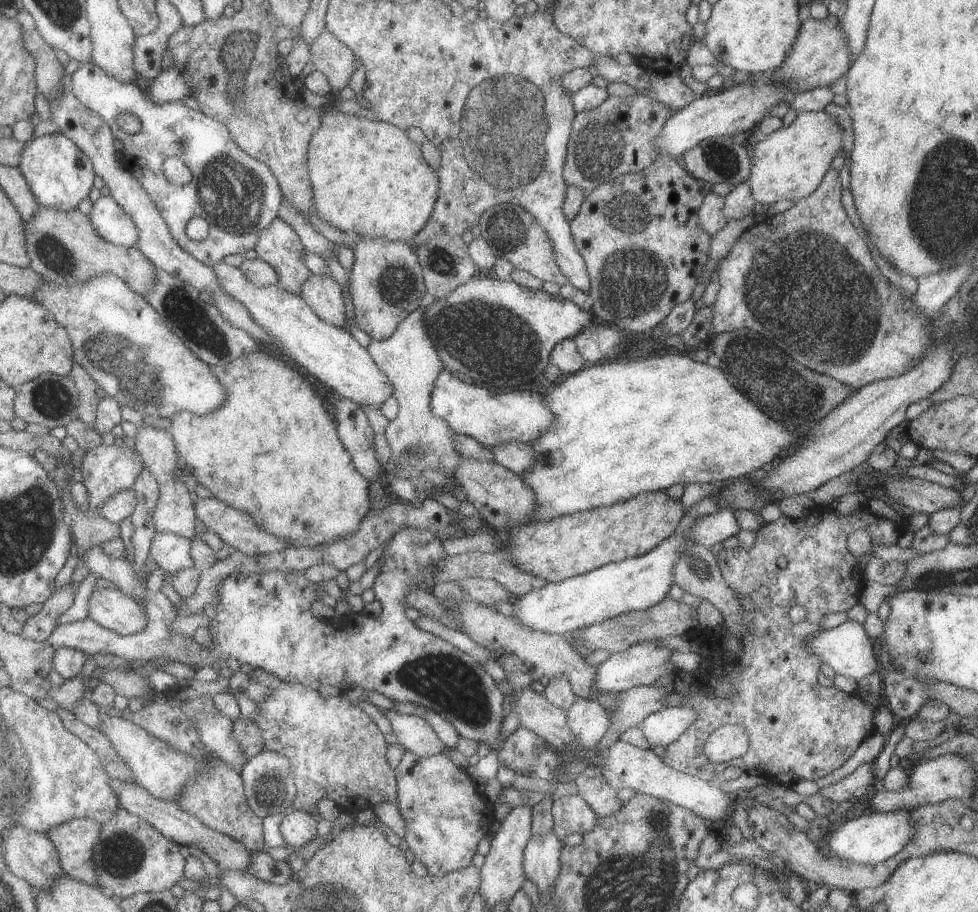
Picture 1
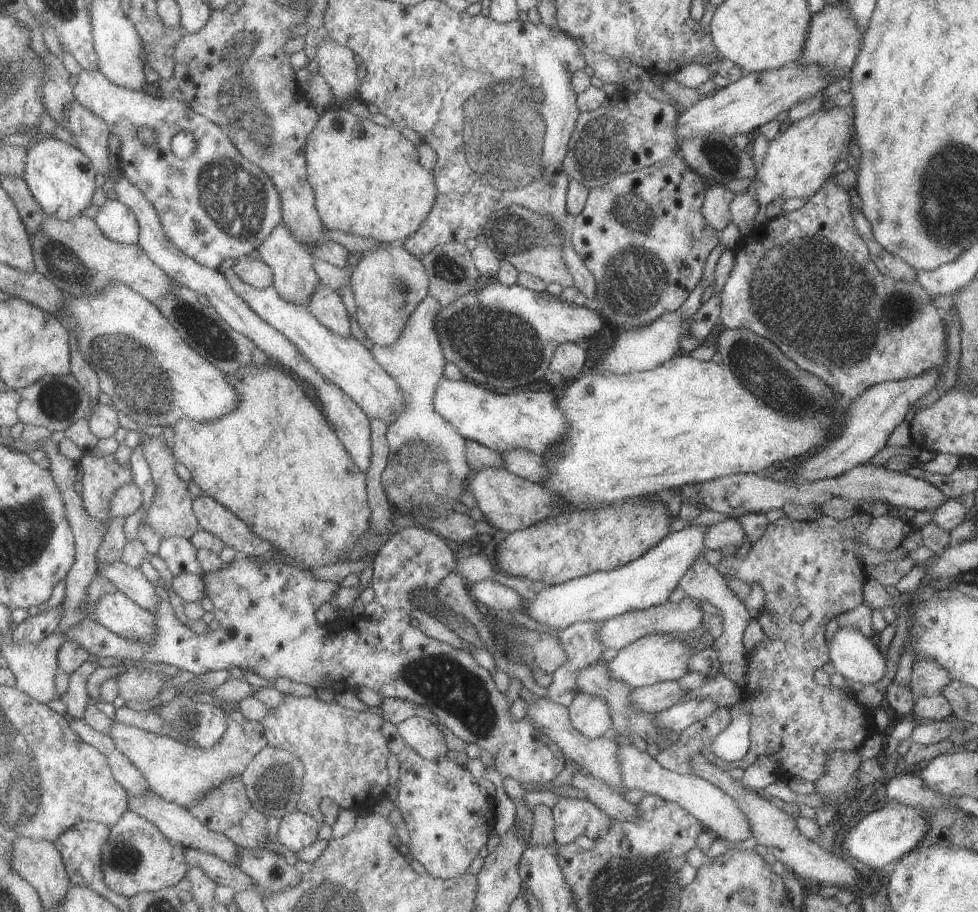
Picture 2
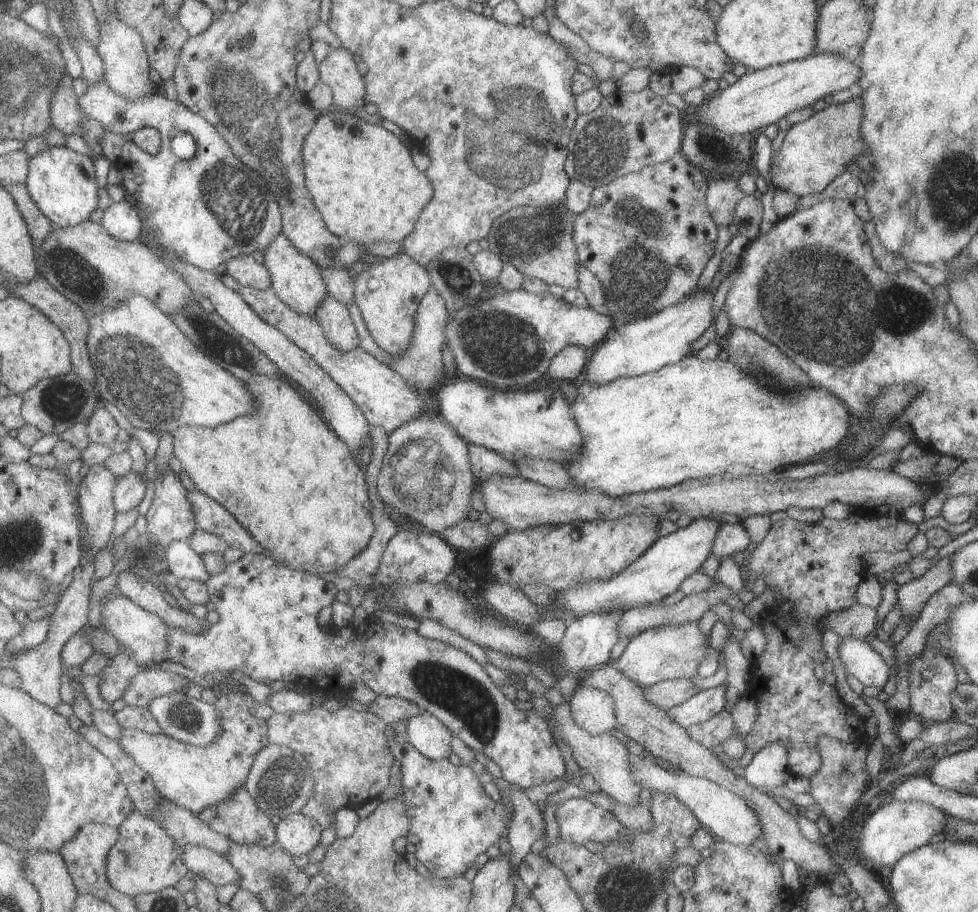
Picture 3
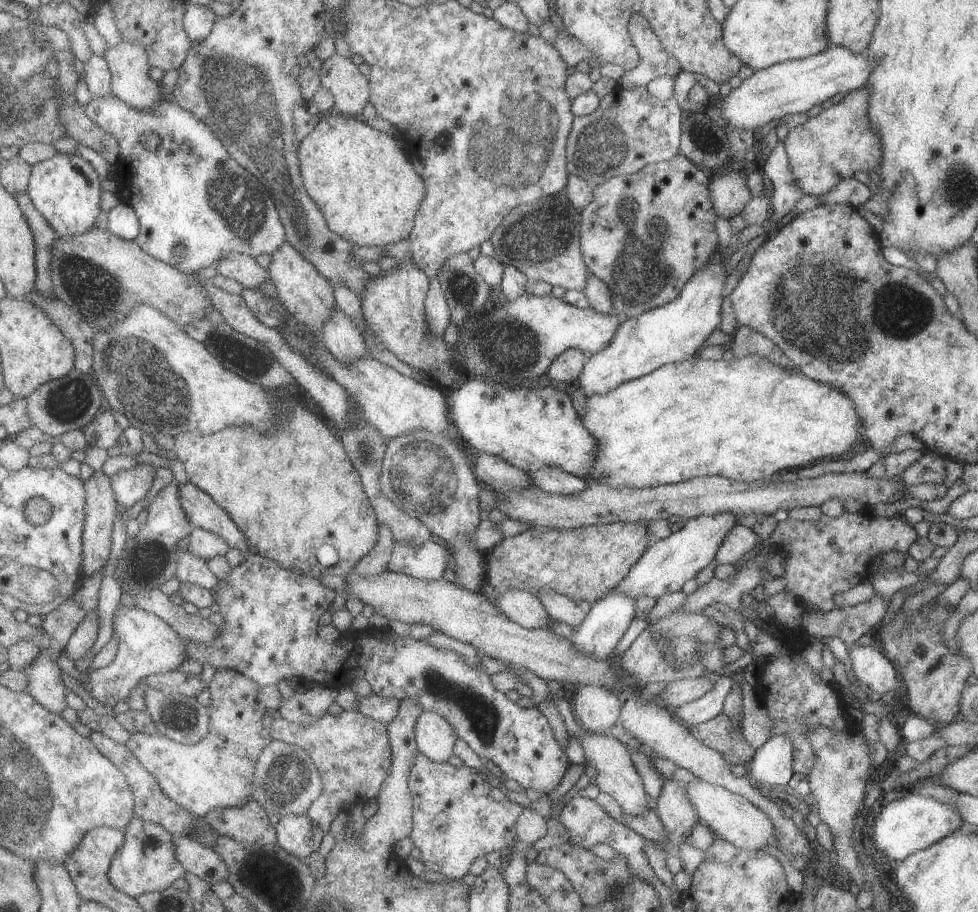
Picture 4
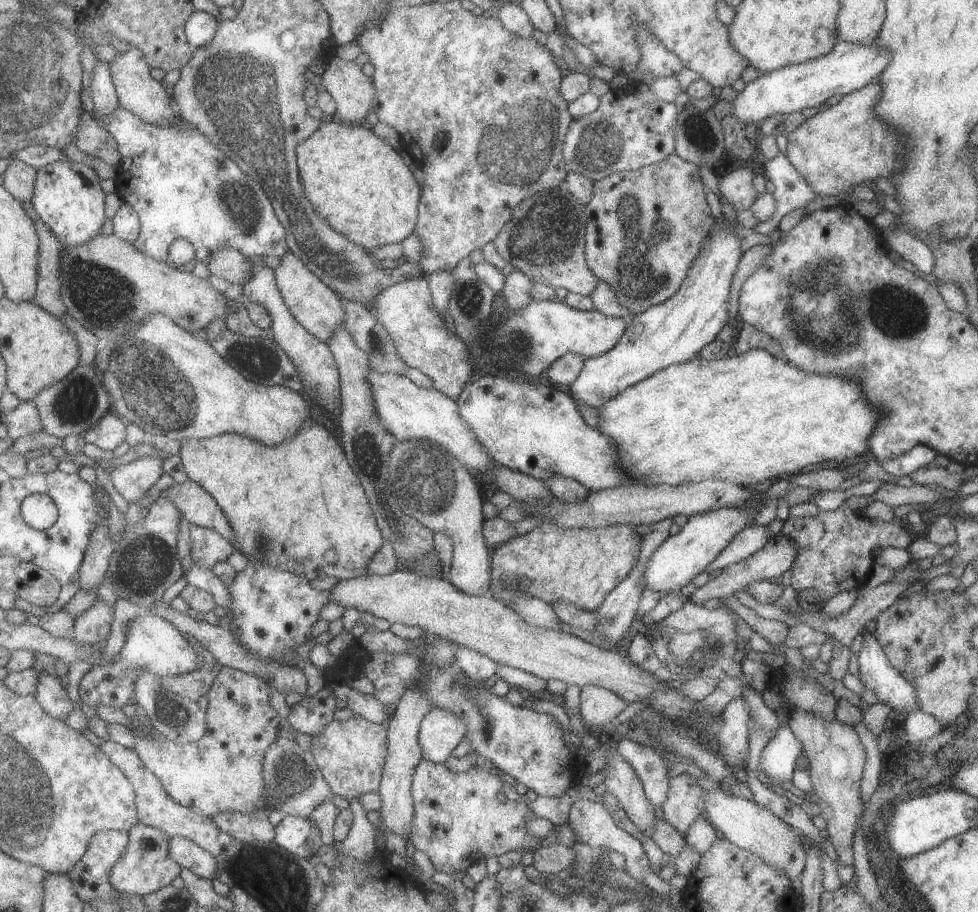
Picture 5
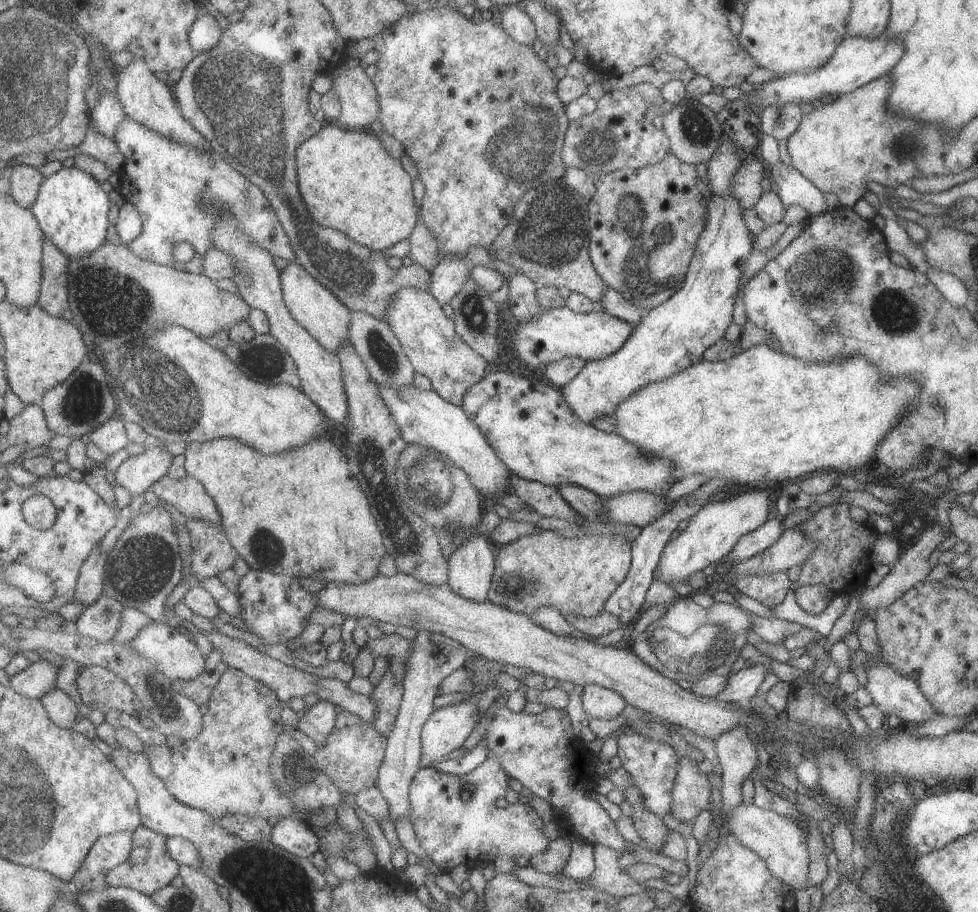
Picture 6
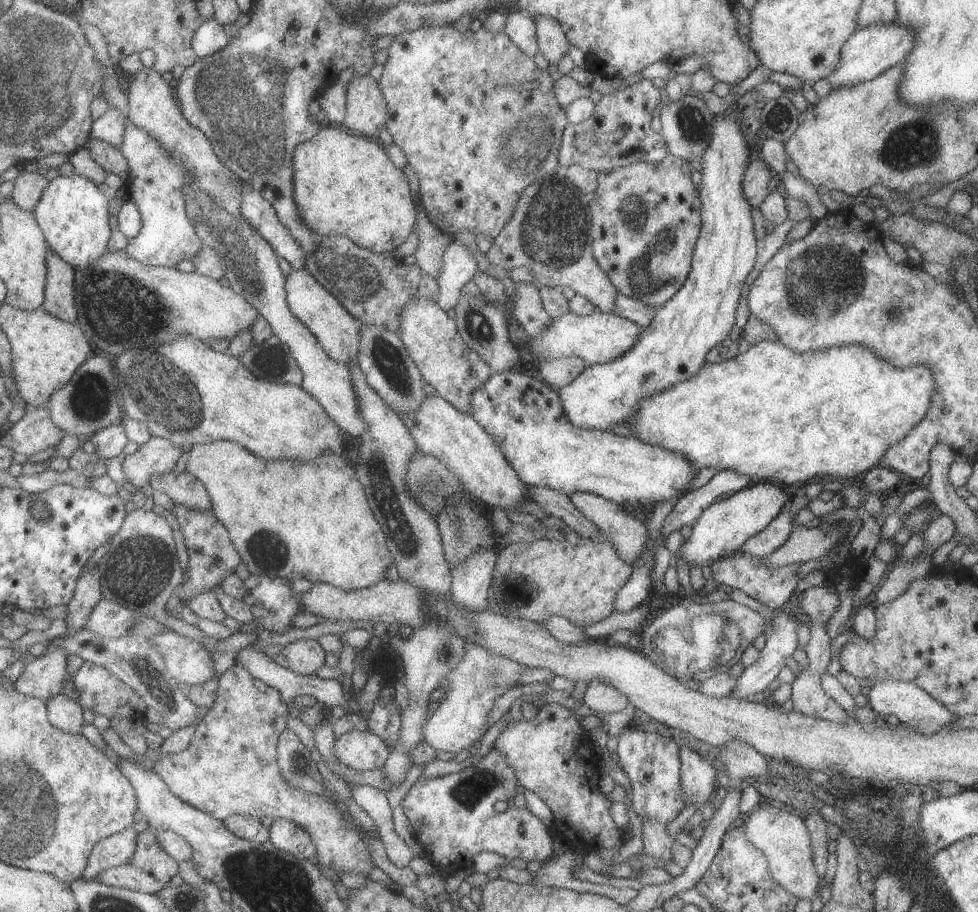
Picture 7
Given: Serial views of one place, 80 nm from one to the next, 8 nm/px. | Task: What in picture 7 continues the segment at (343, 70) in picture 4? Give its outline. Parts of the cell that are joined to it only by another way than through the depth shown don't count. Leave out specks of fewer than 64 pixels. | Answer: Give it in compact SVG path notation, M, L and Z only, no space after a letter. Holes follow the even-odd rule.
M369 74L353 75L346 100L347 115L342 127L353 134L378 140L389 117L387 102L379 82Z

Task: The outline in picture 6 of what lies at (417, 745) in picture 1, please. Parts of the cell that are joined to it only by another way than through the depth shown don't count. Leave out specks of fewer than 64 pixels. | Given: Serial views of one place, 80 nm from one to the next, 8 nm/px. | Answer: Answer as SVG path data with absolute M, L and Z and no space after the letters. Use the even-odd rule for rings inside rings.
M469 701L434 710L422 728L422 766L432 766L463 746L481 717L476 704Z

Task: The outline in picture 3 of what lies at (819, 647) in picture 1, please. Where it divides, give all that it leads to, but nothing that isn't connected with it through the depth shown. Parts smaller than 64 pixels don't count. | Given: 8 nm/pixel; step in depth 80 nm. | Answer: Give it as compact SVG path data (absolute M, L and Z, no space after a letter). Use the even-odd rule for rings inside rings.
M854 636L840 638L838 654L846 673L858 679L865 688L884 689L890 678L890 666L866 639Z

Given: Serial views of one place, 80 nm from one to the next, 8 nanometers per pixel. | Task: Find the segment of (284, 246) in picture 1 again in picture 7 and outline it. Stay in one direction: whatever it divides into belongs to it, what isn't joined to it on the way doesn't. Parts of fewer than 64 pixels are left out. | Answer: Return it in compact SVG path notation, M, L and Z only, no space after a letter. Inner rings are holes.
M308 269L293 270L287 276L286 290L287 303L292 314L308 327L328 356L348 367L358 365L361 326L363 325L360 320L353 317L330 291L308 272Z

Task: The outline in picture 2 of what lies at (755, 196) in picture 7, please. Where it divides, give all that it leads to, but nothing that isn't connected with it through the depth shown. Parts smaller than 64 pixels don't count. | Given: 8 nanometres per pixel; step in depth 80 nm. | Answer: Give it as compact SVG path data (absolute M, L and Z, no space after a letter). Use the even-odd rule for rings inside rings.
M709 182L702 206L702 216L719 234L733 222L732 216L730 216L730 204L734 200L734 196L736 194L732 190L728 190L726 186Z

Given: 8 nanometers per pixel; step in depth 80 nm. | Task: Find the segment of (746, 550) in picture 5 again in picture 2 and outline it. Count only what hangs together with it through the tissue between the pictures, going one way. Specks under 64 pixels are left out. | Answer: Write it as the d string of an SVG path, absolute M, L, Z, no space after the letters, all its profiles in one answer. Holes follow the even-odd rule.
M729 516L722 522L706 526L704 546L709 550L733 551L742 546L746 534L736 518Z

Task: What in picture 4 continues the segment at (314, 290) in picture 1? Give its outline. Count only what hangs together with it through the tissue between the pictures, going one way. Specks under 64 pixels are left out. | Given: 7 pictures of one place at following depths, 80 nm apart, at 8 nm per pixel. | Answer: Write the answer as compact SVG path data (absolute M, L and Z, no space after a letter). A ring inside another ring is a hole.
M334 306L332 318L324 322L322 330L322 343L338 362L350 366L358 358L369 356L363 334L338 306Z

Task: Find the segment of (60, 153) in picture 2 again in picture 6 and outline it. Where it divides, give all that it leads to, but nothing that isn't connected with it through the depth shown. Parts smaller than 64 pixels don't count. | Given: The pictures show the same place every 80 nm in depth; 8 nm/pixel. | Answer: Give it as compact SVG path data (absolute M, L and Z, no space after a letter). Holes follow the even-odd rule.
M75 165L62 167L46 177L40 188L40 197L32 210L39 218L47 238L58 244L68 257L90 256L92 252L103 248L104 242L109 240L112 227L110 210L114 196L114 193L108 194L102 182L96 180L92 174Z

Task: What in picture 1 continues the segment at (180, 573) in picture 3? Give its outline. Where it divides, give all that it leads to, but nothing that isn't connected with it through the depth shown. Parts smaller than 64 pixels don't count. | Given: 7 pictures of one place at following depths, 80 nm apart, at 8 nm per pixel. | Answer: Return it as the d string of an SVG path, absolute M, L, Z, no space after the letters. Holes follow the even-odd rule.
M160 531L155 537L151 556L164 571L172 574L184 568L197 566L192 548L192 539Z

